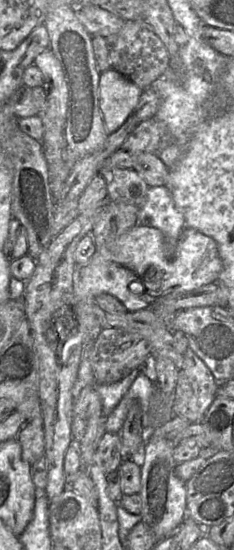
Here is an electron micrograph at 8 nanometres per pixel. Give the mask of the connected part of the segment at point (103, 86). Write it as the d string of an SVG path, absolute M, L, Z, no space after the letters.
M113 69L100 73L99 107L107 136L133 113L141 92L141 88Z

